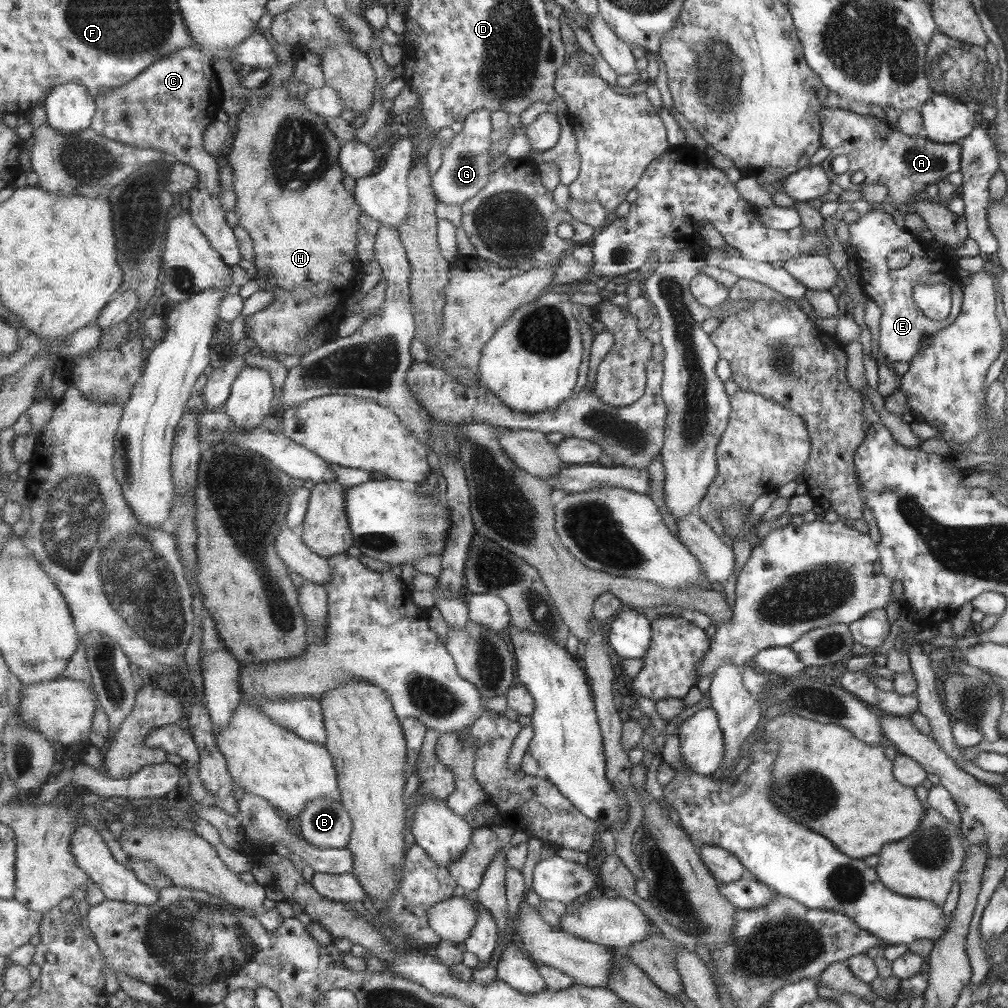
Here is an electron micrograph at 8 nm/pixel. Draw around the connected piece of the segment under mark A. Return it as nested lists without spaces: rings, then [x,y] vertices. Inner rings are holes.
[[[825,105],[821,107],[820,122],[820,146],[829,151],[828,157],[820,163],[821,169],[829,172],[828,180],[842,190],[860,191],[867,184],[883,184],[893,205],[906,209],[929,184],[939,184],[949,174],[960,171],[958,144],[935,144],[922,135],[905,136],[887,121],[882,122],[871,114],[859,116],[843,108],[829,110]],[[841,155],[849,160],[849,168],[844,174],[832,175],[831,161]],[[855,172],[862,172],[865,177],[859,184],[851,183]]]

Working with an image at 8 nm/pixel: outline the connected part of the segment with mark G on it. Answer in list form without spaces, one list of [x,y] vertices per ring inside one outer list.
[[[483,110],[472,113],[465,120],[462,131],[456,134],[456,138],[442,151],[442,166],[432,177],[432,187],[440,202],[458,204],[462,207],[489,185],[493,174],[491,162],[493,162],[495,148],[491,143],[493,130],[491,111]]]

